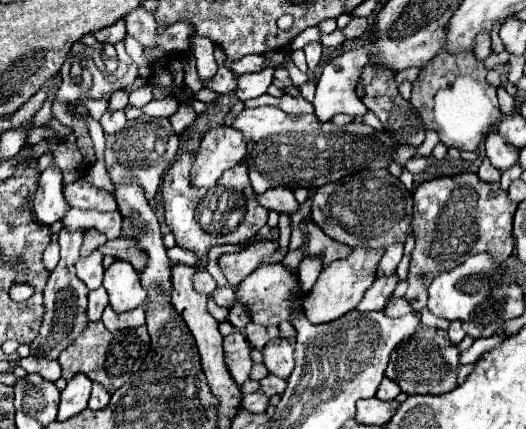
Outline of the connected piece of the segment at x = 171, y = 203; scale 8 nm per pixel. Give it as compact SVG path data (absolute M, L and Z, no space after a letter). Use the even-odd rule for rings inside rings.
M194 151L178 156L176 163L169 168L163 178L161 195L165 207L165 223L175 235L177 247L193 251L197 255L197 269L205 271L207 251L213 245L249 241L267 223L269 211L257 201L255 191L249 183L247 167L243 163L227 169L211 191L198 189L197 192L193 192L190 186L190 170L196 154L197 151Z

